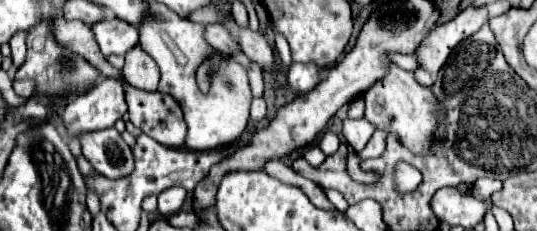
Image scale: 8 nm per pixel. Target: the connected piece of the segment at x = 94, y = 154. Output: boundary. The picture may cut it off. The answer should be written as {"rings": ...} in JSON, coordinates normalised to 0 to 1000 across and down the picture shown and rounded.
{"rings":[[[194,554],[190,571],[149,571],[145,615],[156,684],[179,745],[201,771],[227,771],[246,745],[246,649],[216,554]]]}

